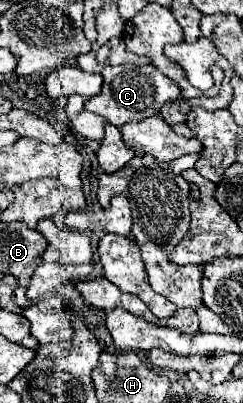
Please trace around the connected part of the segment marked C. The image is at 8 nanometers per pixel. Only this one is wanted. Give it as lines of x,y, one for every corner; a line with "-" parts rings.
93,51
87,55
81,55
77,59
81,69
89,69
89,71
99,71
103,75
103,89
99,95
89,97
85,101
85,109
91,113
101,115
103,119
107,119
107,123
121,127
127,121
135,121
135,119
145,119
145,117
153,117
161,113
161,107
175,99
175,95
179,95
179,89
175,87
175,83
171,85
171,81
157,71
153,65
121,65
121,67
99,67
99,63
95,63
95,55

